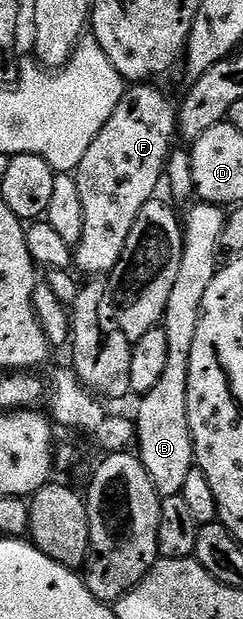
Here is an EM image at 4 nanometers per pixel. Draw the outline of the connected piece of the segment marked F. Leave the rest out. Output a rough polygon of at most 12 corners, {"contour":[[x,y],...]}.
{"contour":[[125,90],[75,169],[74,263],[115,272],[162,187],[178,107]]}

